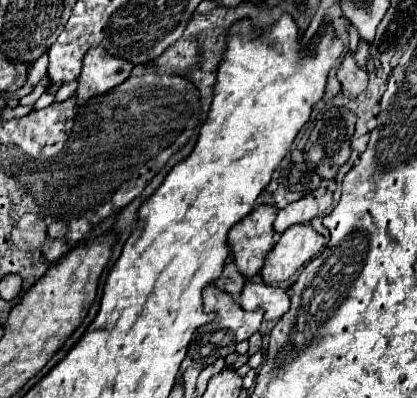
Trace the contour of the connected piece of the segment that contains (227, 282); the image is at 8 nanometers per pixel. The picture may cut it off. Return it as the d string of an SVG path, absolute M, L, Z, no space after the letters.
M226 264L222 276L220 276L214 284L216 284L220 290L226 290L228 294L232 294L232 296L238 300L242 288L244 288L244 282L246 282L246 278L240 274L240 270L236 268L236 264Z

